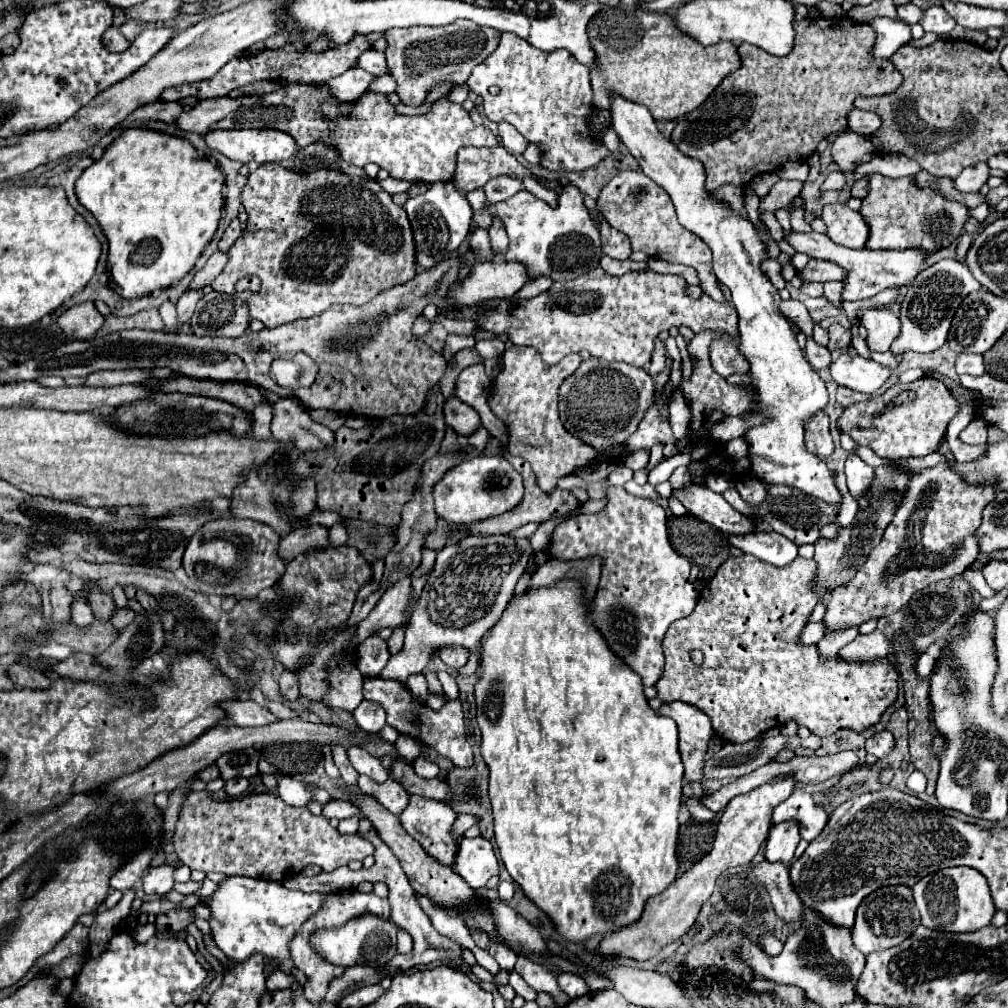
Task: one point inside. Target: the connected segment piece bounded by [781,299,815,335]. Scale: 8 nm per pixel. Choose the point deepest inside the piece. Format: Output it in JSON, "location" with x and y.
{"location":[797,312]}

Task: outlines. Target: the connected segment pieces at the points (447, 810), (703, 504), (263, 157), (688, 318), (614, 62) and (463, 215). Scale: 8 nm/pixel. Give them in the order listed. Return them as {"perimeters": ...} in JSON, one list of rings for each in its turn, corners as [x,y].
{"perimeters":[[[[411,795],[405,811],[399,815],[405,831],[415,837],[427,853],[437,861],[451,865],[455,859],[455,845],[459,839],[451,837],[451,825],[457,819],[457,813],[443,801],[435,801],[421,795]]],[[[687,485],[681,489],[673,489],[671,497],[681,501],[693,517],[717,527],[723,533],[739,535],[755,531],[751,529],[751,521],[747,521],[745,515],[727,505],[727,501],[719,493],[713,493],[709,487]]],[[[213,129],[205,135],[205,143],[239,163],[277,163],[295,151],[295,139],[277,129]]],[[[597,267],[593,273],[585,273],[575,281],[553,285],[537,297],[519,301],[519,305],[513,305],[513,311],[509,311],[509,301],[485,301],[483,305],[489,313],[483,313],[477,325],[495,335],[509,335],[515,345],[537,347],[547,363],[555,363],[567,353],[587,349],[597,359],[623,361],[647,369],[657,335],[671,327],[685,325],[695,333],[711,329],[731,339],[739,337],[739,315],[733,305],[717,303],[707,293],[693,299],[685,293],[685,287],[687,283],[679,275],[629,271],[615,277]]],[[[609,7],[599,11],[595,17],[591,17],[587,25],[587,35],[591,49],[595,51],[595,59],[599,65],[599,71],[591,71],[591,87],[593,103],[599,109],[611,109],[611,95],[619,95],[627,101],[645,105],[655,121],[661,119],[679,119],[685,113],[697,109],[711,91],[723,81],[727,73],[733,73],[739,67],[739,53],[737,47],[729,41],[721,41],[711,47],[699,45],[695,39],[679,33],[675,29],[671,17],[667,13],[649,13],[639,9],[619,9]]],[[[451,181],[429,185],[427,193],[411,197],[403,205],[403,209],[407,213],[407,219],[411,223],[413,237],[415,237],[415,269],[417,269],[417,273],[439,265],[447,257],[453,257],[457,253],[461,241],[467,237],[469,227],[471,227],[471,217],[473,217],[473,209],[471,209],[467,197],[461,195]]]]}

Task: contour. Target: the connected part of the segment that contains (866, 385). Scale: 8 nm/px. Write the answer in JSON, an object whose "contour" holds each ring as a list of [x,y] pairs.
{"contour":[[[841,353],[837,361],[829,365],[829,373],[839,387],[847,387],[859,393],[875,393],[891,377],[891,371],[873,359],[863,359],[861,355],[851,357]]]}

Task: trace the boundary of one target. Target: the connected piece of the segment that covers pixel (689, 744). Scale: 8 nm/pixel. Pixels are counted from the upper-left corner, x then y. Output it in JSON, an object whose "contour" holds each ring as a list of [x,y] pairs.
{"contour":[[[685,701],[663,703],[657,713],[671,717],[677,723],[679,755],[685,765],[685,781],[705,781],[703,763],[707,743],[713,737],[711,719],[699,707]]]}

